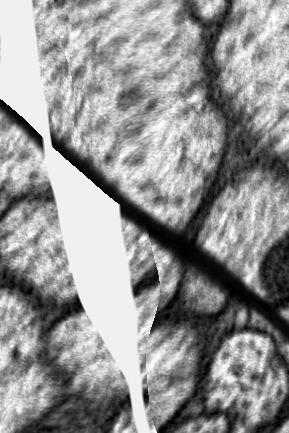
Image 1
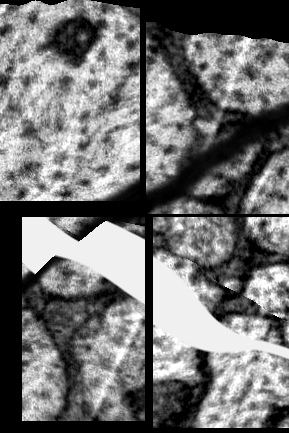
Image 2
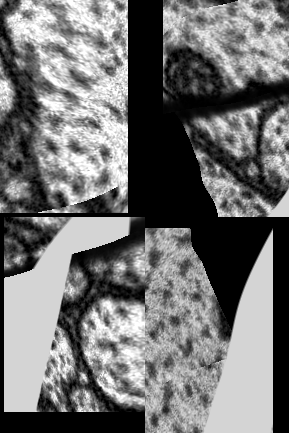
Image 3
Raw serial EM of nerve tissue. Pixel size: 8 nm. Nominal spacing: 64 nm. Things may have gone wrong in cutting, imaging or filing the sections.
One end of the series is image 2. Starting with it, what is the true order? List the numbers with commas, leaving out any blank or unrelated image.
2, 1, 3

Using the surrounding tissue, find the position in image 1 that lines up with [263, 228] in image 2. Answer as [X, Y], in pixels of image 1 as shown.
[186, 342]

